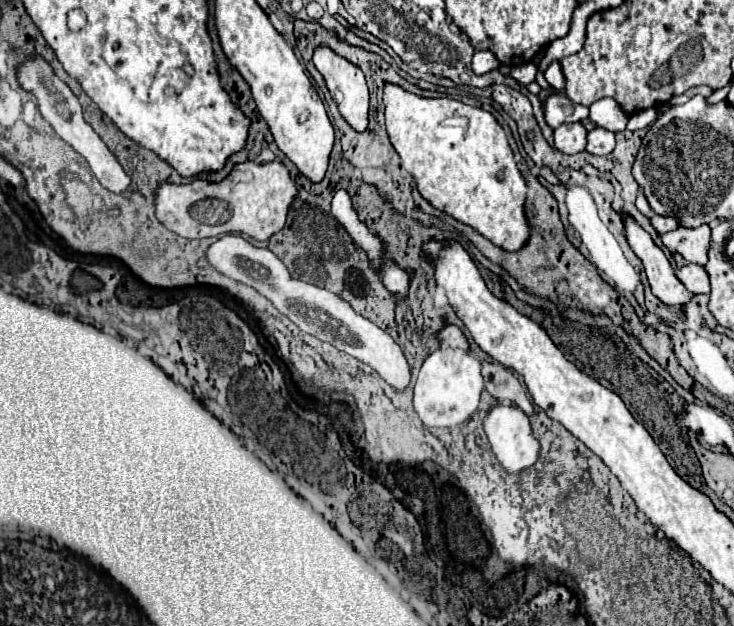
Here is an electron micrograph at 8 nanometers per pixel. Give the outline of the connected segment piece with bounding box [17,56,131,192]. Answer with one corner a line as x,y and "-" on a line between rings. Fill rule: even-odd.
29,56
25,58
19,66
17,66
17,82
25,92
31,92
39,104
39,112
41,116
53,126
53,130
57,132
57,136
67,142
77,154
81,154
91,172
95,174
95,178
111,192
123,192
129,184
131,178
125,174
125,170
121,168
121,164
117,162
117,158
113,156
113,152
103,144
103,140
95,134
95,130
85,122
83,118
83,108
79,104
79,100
75,98
75,94
69,90
69,86
65,82
61,82
53,68
49,66
49,62
45,62
41,56

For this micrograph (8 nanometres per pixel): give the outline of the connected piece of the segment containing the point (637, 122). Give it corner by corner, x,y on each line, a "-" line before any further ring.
647,108
647,110
641,110
641,112
637,112
637,114
633,114
631,118
629,118
629,124
627,124
627,128
629,130
639,130
639,128
647,128
653,120
657,118
657,112
655,112
655,108

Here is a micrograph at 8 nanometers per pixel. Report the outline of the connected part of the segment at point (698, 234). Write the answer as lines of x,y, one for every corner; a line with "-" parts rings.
699,226
699,228
677,228
673,232
661,234
663,244
671,252
679,252
687,262
695,262
705,266
709,242
711,242
711,226

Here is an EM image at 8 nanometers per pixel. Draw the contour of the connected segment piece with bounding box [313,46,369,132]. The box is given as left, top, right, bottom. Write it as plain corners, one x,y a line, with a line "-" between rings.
317,46
317,50
313,52
313,64
315,68
321,72
321,76
325,78
325,84
333,96
333,100
337,102
337,108
341,112
341,116
357,130
363,132
367,130
367,122
369,122
369,90
365,84
365,76
361,72
359,66
351,64
349,60
345,60
343,56
339,56
337,52
329,50
327,46

